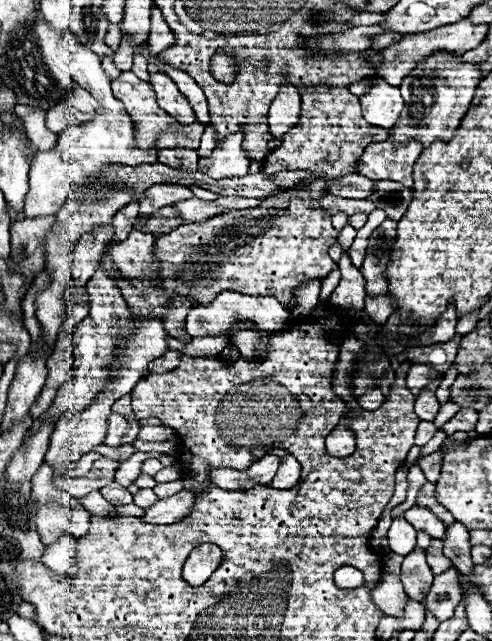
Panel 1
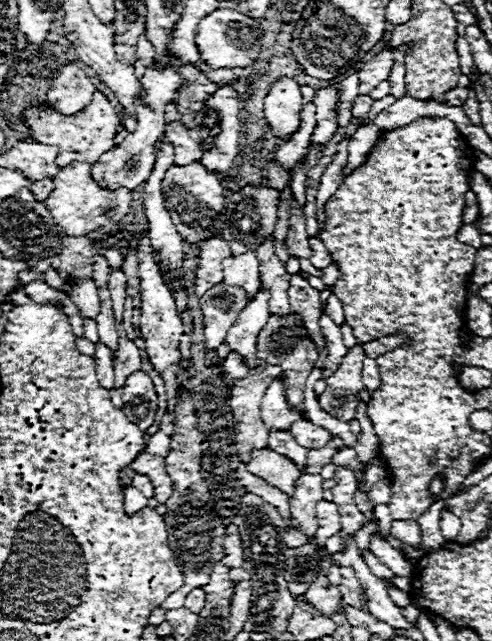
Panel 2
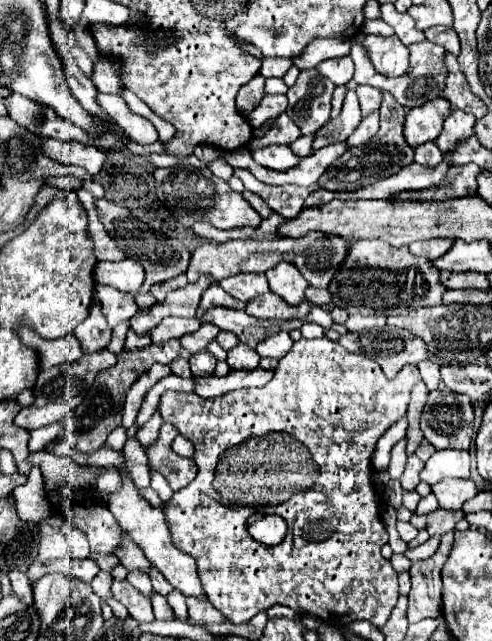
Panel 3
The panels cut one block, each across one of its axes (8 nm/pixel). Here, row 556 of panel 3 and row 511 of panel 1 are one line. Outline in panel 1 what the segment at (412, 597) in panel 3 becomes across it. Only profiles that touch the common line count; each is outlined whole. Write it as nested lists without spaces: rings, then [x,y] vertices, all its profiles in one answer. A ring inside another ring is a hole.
[[[424,482],[424,486],[420,488],[418,496],[416,496],[416,506],[428,508],[442,524],[454,524],[454,518],[450,516],[450,512],[446,512],[446,508],[442,508],[436,498],[434,498],[434,484],[432,482]]]

